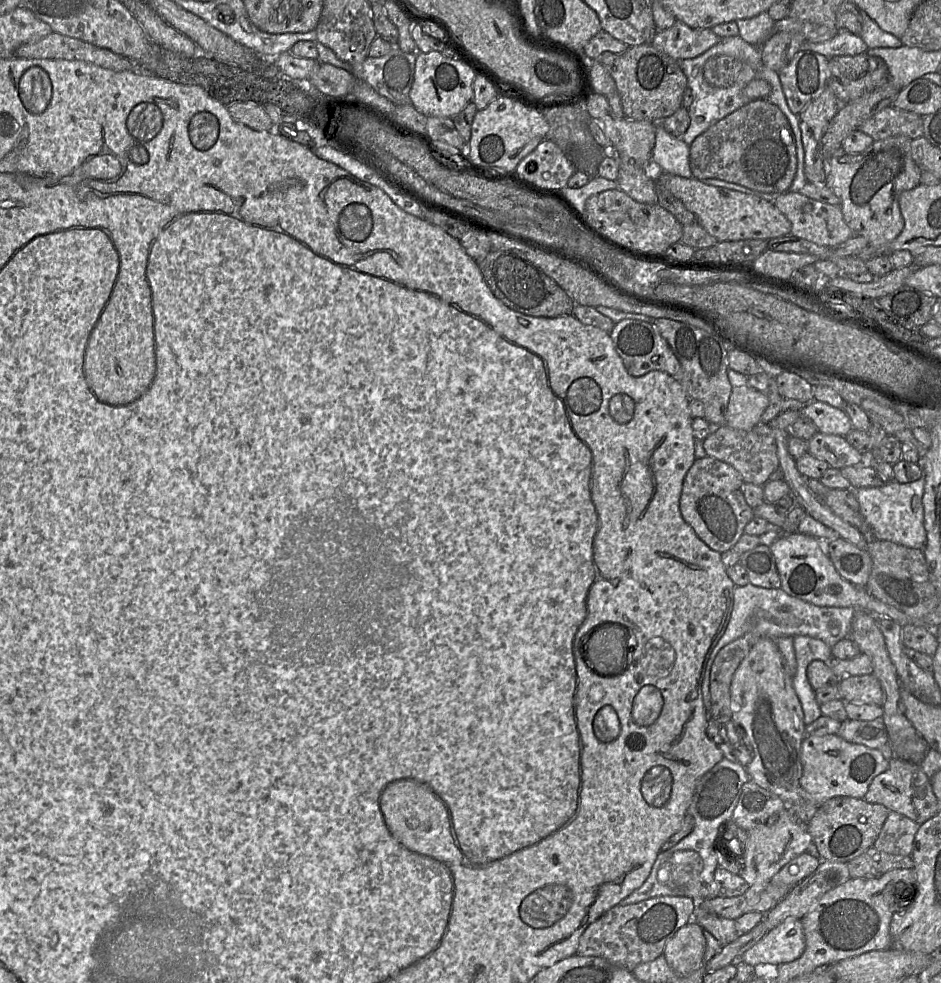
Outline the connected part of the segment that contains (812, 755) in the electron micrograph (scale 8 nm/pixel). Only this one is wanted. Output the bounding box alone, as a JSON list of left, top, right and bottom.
[800,734,889,806]

